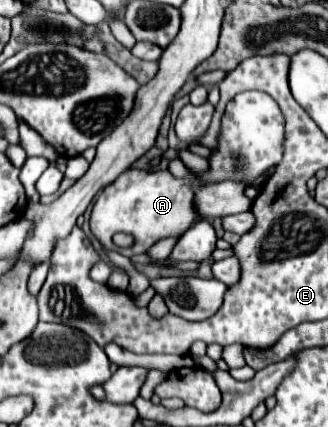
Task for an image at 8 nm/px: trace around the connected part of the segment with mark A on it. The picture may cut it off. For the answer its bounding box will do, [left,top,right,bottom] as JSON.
[89,167,199,257]

